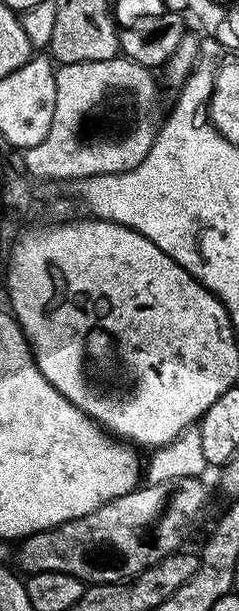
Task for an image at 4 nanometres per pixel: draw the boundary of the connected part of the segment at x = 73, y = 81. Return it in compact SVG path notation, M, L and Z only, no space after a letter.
M116 57L109 61L89 61L88 63L64 63L55 72L57 85L57 99L53 112L53 123L49 128L49 133L39 145L33 145L32 148L23 151L26 174L34 177L36 175L39 181L54 181L57 179L77 180L94 175L108 175L109 173L121 173L141 165L149 153L157 134L157 119L155 123L155 81L151 77L152 72L139 63L134 63L126 57Z

